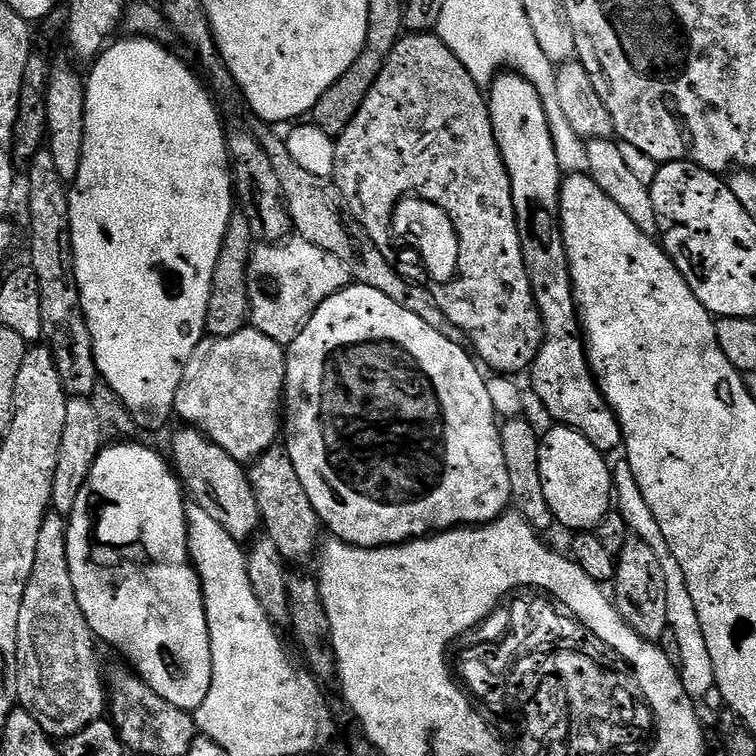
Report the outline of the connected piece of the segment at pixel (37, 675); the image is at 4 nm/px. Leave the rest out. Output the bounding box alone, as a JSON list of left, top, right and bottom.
[16,510,106,736]

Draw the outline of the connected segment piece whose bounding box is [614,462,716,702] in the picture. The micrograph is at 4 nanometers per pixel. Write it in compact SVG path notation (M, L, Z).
M620 462L620 465L615 465L614 468L614 504L625 519L629 533L635 539L646 542L646 546L650 546L650 550L658 554L658 563L661 564L662 575L666 578L668 628L674 630L682 653L682 664L678 669L680 681L689 698L694 702L700 702L703 696L713 695L716 686L714 662L710 662L710 649L707 648L706 638L702 635L698 610L694 610L690 590L686 590L686 578L682 574L682 566L678 566L678 558L670 554L670 546L666 546L666 538L662 538L662 529L658 527L658 518L654 518L650 506L646 506L646 498L642 498L642 490L638 490L638 482L634 482L634 470L630 470L627 462Z

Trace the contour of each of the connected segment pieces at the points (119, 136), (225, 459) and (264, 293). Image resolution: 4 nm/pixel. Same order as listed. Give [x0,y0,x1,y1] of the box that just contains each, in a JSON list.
[[68,39,234,432],[170,426,261,542],[248,238,353,345]]

